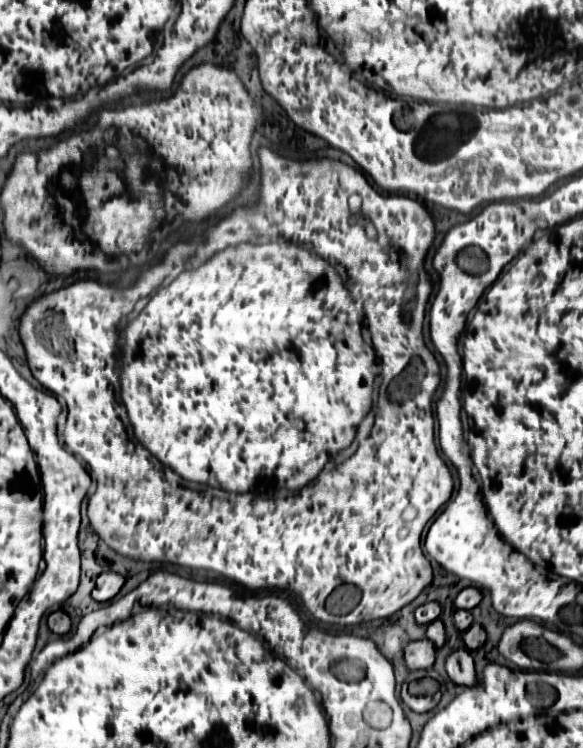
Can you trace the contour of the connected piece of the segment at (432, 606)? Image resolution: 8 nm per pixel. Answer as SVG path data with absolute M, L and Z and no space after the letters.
M436 601L424 603L424 605L420 605L420 607L416 609L416 621L418 621L420 625L430 625L432 621L436 621L436 619L440 617L440 613L442 613L440 603L436 603Z

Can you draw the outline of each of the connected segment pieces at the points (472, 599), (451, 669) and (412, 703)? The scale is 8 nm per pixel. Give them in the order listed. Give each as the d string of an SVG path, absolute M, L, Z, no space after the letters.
M466 587L460 591L460 595L456 597L456 607L458 609L474 609L478 603L482 601L482 591L478 587Z
M458 649L456 653L452 653L446 661L446 671L448 677L458 685L476 685L478 681L474 657L468 649Z
M404 693L402 695L402 701L416 713L428 713L432 711L436 705L438 705L438 697L428 697L428 695L422 695L422 697L414 697L410 693Z

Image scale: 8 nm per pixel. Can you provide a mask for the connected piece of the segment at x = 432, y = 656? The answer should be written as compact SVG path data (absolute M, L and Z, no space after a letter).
M428 639L410 641L404 649L404 659L408 669L430 669L436 661L436 647Z

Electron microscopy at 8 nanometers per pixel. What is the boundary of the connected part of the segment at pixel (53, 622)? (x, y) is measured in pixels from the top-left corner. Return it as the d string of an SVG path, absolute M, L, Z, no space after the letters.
M54 611L48 615L48 627L56 635L66 635L70 631L70 617L64 611Z

